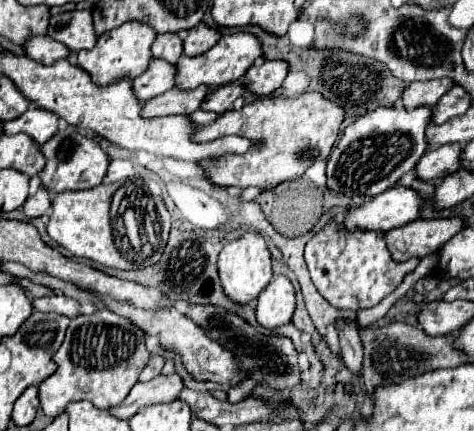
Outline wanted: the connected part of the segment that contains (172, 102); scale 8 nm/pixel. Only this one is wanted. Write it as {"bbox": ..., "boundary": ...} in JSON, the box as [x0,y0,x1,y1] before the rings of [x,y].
{"bbox":[142,88,208,116],"boundary":[[[172,88],[154,100],[144,102],[142,116],[168,116],[168,114],[192,114],[200,108],[206,98],[208,88],[194,88],[190,92],[182,92],[182,88]]]}

